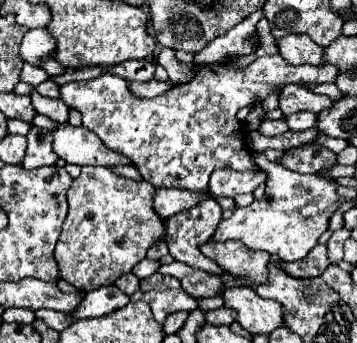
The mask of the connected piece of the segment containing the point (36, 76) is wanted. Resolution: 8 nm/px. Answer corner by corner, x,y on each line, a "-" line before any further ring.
24,65
24,69
22,69
22,77
20,77
24,83
28,83
28,85
32,85
32,87
36,87
36,85
40,85
42,81
46,81
48,79
48,75
46,75
46,71
44,69
36,69
36,67
32,67
32,65

